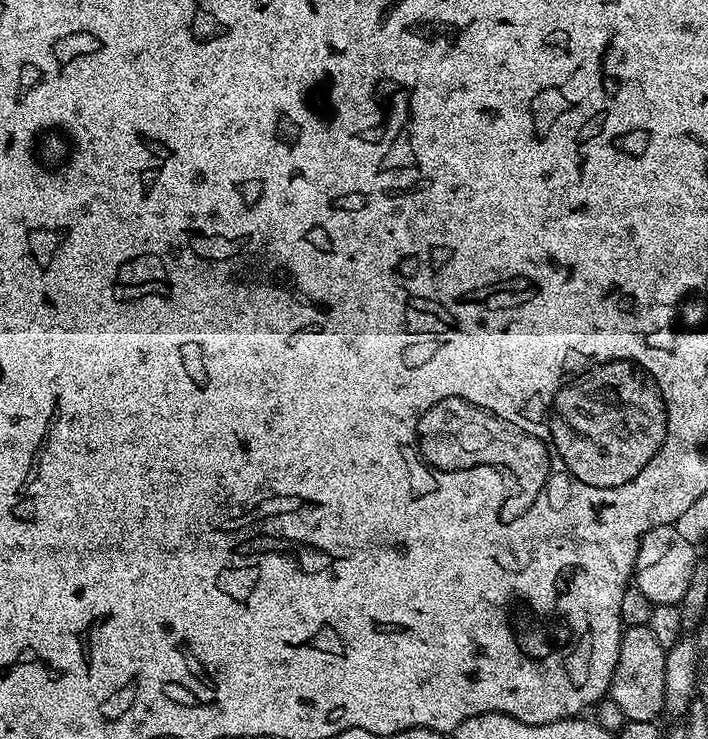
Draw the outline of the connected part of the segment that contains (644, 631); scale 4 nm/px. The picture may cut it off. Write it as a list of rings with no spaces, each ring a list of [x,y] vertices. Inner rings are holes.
[[[647,624],[624,628],[620,637],[618,666],[614,670],[612,685],[608,687],[608,696],[618,702],[625,721],[656,722],[661,719],[666,694],[666,658],[665,649],[658,646],[654,634],[650,634]]]

